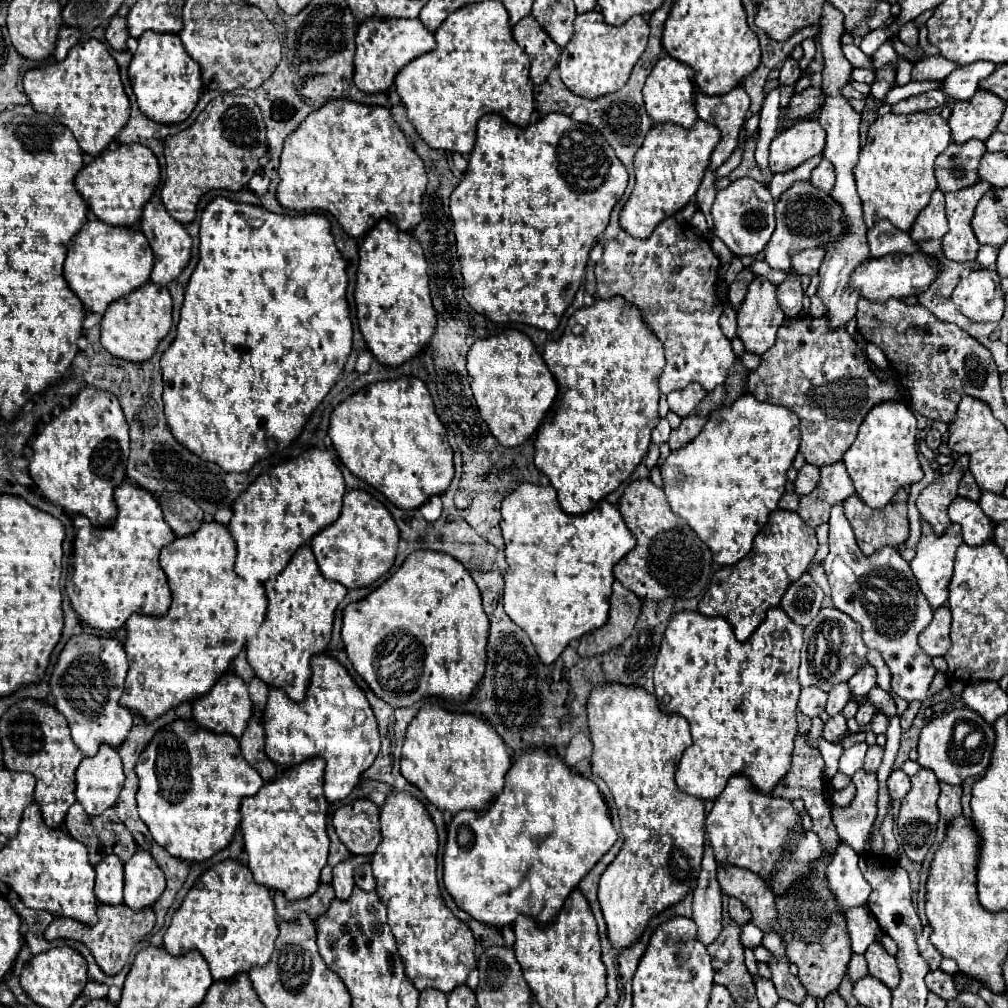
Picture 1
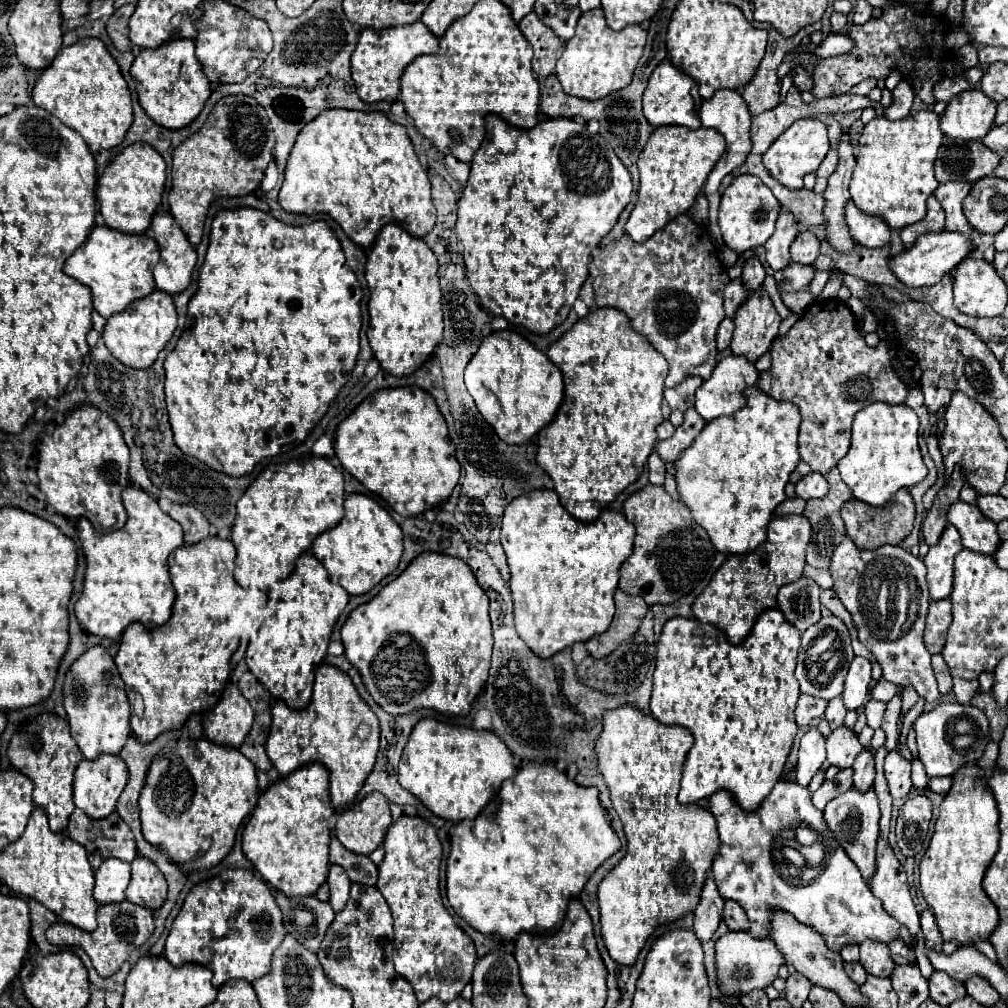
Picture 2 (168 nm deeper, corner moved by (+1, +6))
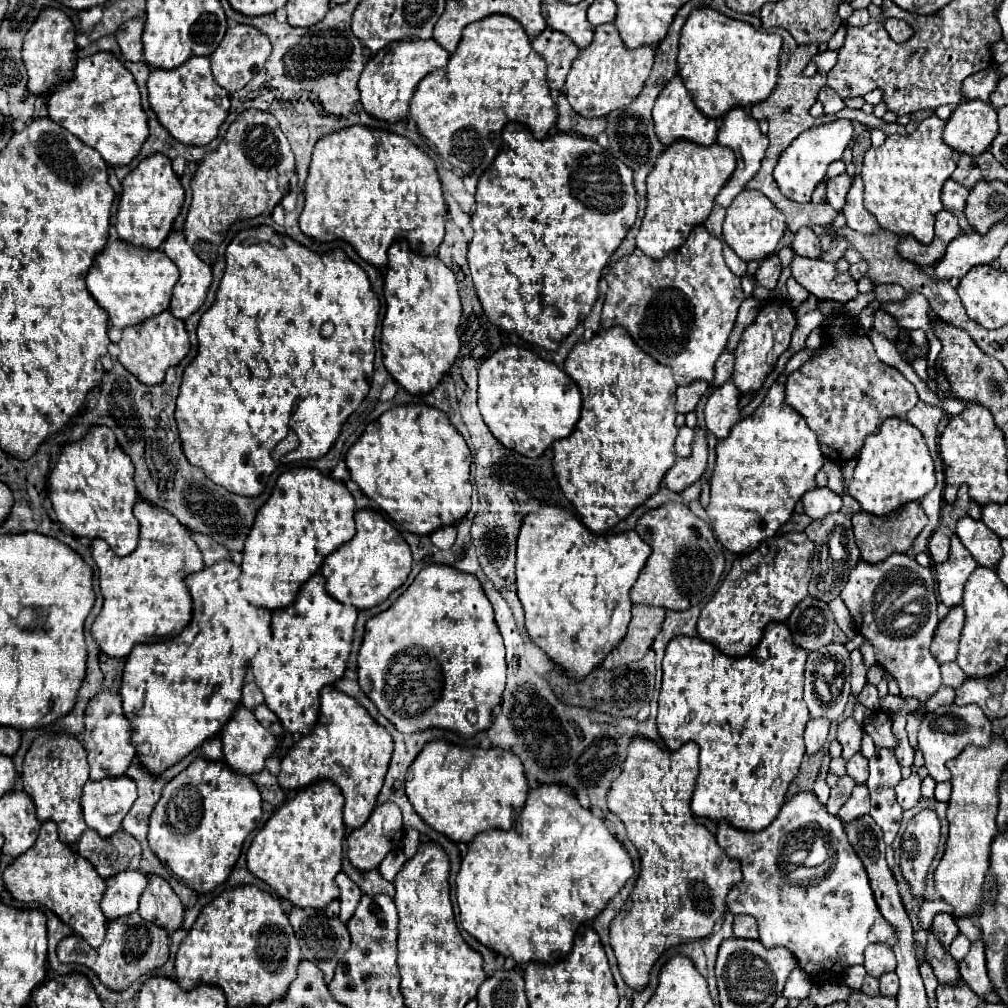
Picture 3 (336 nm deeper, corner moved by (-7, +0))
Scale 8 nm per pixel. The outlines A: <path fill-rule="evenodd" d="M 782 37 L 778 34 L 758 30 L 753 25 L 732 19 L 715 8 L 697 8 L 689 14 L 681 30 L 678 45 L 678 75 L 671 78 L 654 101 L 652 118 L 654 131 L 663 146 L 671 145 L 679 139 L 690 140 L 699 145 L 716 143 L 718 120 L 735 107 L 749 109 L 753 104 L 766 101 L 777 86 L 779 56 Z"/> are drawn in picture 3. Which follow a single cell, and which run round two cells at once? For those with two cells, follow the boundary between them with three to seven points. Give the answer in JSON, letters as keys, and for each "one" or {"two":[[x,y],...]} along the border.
{"A":{"two":[[679,74],[693,103],[705,115],[717,120]]}}

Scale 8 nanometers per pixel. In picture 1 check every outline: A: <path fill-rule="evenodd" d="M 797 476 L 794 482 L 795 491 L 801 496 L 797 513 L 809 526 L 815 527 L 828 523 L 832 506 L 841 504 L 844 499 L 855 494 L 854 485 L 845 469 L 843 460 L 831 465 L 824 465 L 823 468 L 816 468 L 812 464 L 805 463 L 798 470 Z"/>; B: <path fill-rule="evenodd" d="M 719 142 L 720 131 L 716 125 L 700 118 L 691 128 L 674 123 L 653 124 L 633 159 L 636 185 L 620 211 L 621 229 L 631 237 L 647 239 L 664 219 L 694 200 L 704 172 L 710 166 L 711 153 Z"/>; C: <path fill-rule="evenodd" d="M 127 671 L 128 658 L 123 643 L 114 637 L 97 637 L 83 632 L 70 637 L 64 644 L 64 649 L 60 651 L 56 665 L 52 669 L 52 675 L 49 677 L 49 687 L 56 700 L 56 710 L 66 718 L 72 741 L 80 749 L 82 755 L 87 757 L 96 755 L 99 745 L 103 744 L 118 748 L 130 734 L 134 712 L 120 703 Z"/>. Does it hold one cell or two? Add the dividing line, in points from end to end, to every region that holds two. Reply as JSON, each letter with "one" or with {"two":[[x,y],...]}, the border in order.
{"A":{"two":[[819,468],[819,479],[815,487],[807,494],[801,496]]},"B":"one","C":"one"}

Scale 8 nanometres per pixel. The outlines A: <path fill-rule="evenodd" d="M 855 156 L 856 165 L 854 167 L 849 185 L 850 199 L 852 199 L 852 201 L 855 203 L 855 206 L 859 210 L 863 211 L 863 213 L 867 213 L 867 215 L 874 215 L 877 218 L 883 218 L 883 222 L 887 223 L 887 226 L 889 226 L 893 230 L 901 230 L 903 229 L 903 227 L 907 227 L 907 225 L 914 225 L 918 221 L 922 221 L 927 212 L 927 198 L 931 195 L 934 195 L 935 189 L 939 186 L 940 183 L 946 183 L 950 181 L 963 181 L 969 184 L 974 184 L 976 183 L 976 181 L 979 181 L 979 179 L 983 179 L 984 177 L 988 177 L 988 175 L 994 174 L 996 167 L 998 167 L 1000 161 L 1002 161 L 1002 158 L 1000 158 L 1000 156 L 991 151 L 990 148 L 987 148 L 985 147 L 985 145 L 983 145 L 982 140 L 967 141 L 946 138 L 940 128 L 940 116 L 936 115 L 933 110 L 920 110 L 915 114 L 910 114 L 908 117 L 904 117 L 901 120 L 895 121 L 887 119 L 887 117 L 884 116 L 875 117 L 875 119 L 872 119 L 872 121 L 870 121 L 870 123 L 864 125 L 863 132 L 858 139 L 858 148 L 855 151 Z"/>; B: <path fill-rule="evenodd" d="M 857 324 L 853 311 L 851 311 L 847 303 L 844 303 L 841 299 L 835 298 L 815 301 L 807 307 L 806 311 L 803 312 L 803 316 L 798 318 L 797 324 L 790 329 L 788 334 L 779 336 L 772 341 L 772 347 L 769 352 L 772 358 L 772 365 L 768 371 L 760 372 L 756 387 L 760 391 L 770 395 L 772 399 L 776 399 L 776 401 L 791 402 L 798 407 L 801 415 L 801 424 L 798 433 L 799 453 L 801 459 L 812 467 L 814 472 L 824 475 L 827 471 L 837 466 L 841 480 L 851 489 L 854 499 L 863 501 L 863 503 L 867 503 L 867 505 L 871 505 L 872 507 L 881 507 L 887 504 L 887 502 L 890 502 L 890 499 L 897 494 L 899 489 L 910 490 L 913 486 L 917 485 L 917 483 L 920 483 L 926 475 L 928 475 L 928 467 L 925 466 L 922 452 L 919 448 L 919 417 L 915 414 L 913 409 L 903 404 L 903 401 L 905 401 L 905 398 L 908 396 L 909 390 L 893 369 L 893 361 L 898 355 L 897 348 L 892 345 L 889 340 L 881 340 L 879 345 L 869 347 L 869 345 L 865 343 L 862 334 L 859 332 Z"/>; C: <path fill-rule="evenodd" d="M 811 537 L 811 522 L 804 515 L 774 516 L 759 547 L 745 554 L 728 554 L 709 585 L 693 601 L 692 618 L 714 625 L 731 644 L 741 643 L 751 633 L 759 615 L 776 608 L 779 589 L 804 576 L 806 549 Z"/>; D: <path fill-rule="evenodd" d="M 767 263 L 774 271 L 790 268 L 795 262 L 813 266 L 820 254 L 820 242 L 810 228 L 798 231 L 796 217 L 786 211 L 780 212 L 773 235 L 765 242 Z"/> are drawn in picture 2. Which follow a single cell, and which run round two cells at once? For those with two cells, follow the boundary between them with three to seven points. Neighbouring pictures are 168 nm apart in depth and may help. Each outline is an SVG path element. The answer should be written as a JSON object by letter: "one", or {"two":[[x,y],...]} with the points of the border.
{"A":{"two":[[945,137],[933,163],[933,173],[939,183]]},"B":{"two":[[902,404],[877,401],[859,410],[851,424],[848,451],[836,465]]},"C":"one","D":{"two":[[798,231],[789,247],[789,255],[792,261]]}}

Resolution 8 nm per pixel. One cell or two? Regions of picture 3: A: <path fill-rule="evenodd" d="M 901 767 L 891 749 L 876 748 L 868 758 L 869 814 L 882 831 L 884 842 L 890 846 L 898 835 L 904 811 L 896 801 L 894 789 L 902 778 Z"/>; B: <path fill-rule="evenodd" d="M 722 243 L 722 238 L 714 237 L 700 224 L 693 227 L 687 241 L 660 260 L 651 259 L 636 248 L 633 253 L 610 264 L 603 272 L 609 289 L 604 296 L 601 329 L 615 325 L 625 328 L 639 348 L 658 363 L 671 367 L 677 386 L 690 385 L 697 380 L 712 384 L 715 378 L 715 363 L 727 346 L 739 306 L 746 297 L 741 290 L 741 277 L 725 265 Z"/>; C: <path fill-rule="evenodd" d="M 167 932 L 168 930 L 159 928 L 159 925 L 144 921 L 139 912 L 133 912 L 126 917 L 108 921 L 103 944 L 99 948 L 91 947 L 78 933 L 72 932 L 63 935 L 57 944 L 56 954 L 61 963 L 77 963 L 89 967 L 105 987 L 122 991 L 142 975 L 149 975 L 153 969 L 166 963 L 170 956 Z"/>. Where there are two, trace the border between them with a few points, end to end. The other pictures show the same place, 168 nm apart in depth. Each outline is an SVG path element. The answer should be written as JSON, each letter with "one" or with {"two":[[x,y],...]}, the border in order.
{"A":"one","B":"one","C":"one"}

